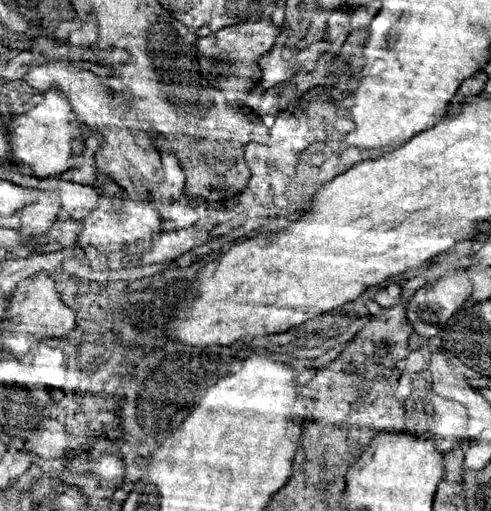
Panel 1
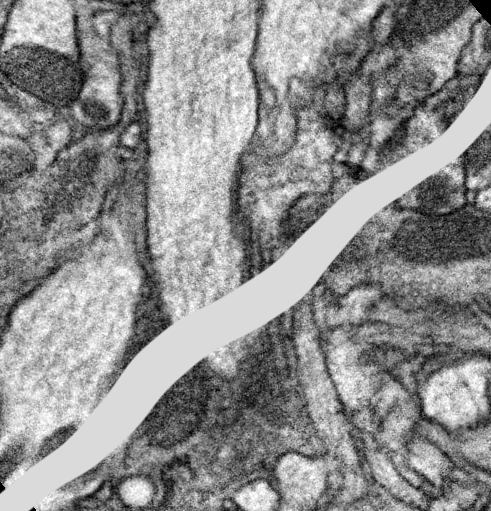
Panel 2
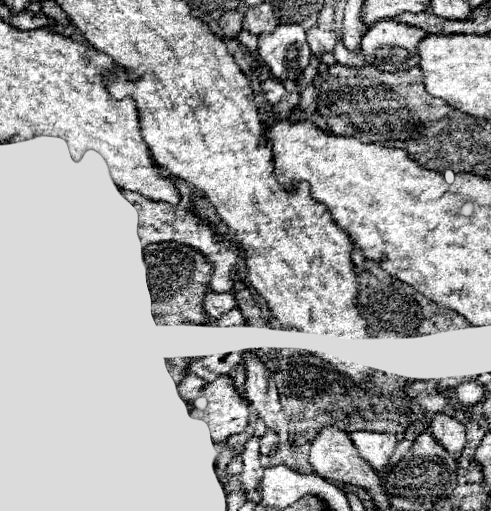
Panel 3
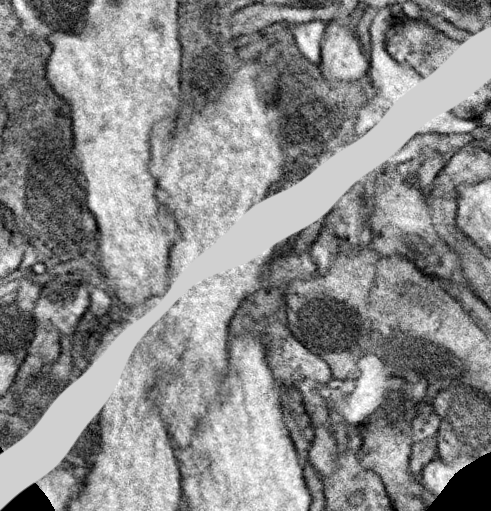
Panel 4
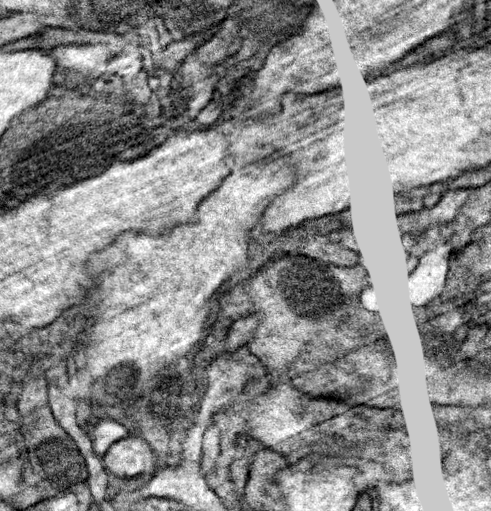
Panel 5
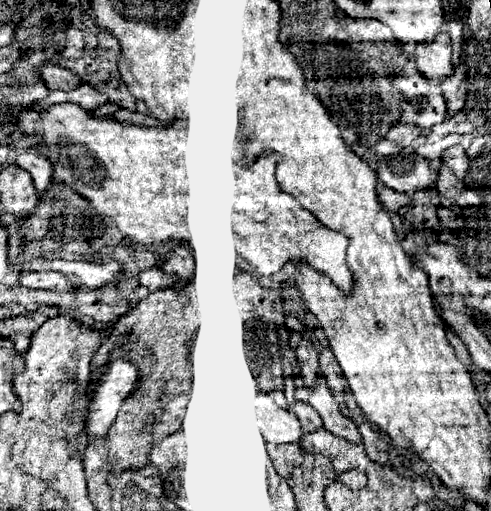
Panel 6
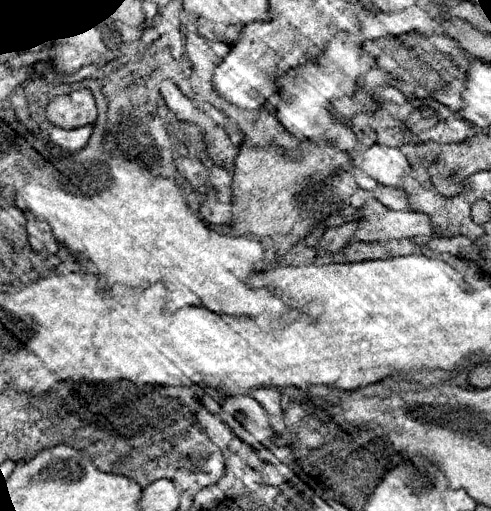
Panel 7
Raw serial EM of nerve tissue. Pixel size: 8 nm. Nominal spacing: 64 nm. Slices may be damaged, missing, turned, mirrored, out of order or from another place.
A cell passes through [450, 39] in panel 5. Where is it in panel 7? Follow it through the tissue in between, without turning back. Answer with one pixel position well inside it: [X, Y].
[484, 375]

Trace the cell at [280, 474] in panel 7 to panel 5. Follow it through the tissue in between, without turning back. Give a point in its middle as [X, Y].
[176, 52]

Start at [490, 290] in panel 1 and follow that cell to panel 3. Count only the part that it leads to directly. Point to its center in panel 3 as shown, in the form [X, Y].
[259, 19]

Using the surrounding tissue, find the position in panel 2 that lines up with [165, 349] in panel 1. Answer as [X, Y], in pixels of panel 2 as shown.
[216, 388]

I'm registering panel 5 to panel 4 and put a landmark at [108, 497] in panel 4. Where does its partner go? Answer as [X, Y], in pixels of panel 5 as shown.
[355, 3]

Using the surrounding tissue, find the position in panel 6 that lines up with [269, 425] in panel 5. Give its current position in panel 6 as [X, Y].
[60, 328]

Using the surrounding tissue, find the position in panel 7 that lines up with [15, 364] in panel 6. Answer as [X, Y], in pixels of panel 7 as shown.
[233, 35]

